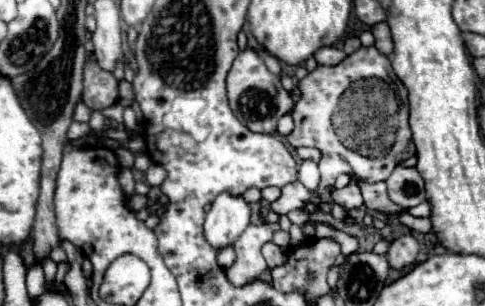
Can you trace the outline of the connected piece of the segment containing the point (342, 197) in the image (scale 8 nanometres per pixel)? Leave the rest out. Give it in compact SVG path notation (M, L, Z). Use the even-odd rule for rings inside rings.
M352 178L352 182L346 186L346 190L330 190L330 196L336 204L344 206L344 208L360 208L362 206L362 196L360 196L360 188L356 186L356 178Z

